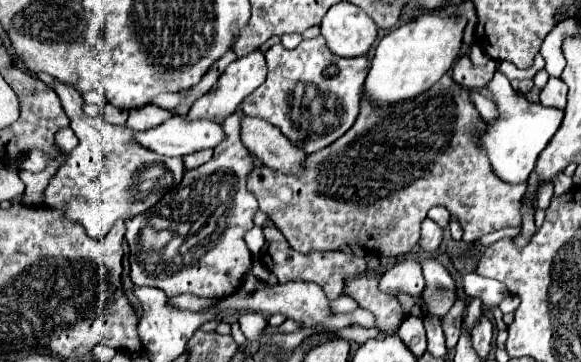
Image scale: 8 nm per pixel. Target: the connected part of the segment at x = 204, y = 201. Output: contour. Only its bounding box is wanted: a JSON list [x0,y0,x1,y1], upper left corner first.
[125,110,259,298]

